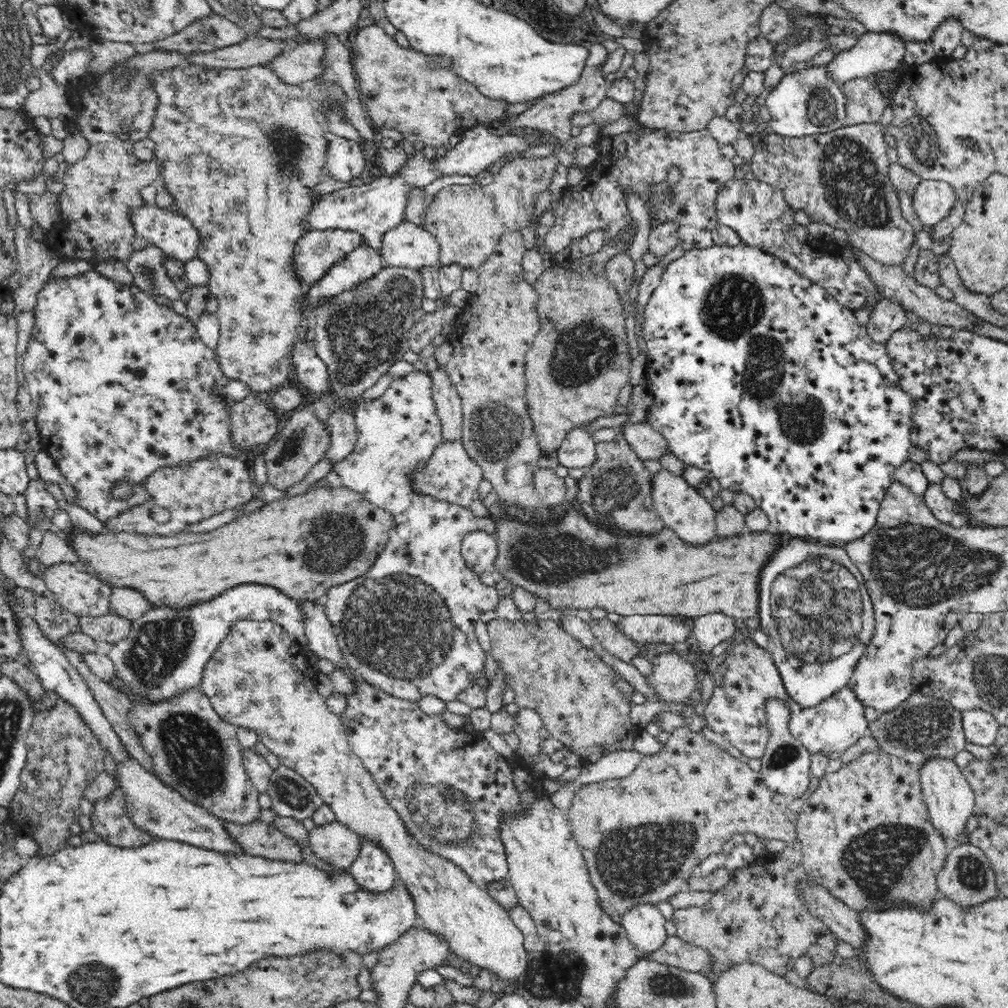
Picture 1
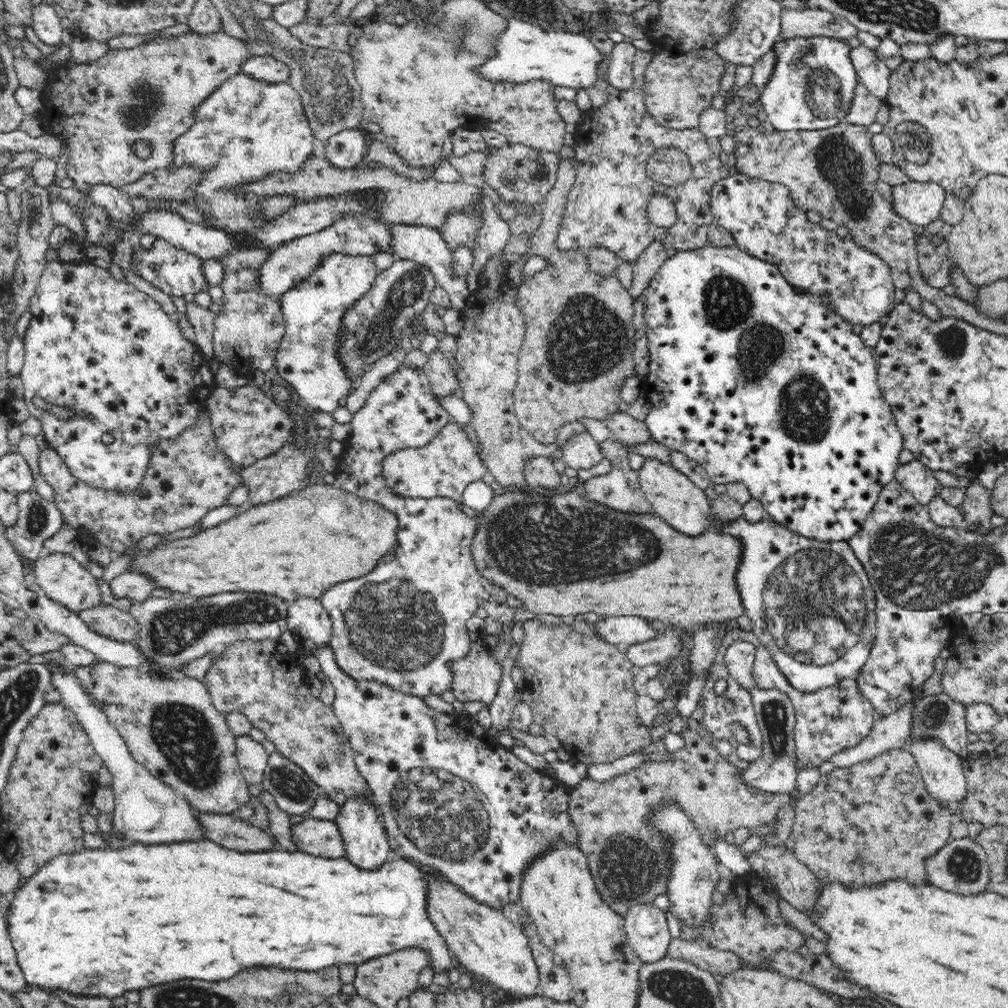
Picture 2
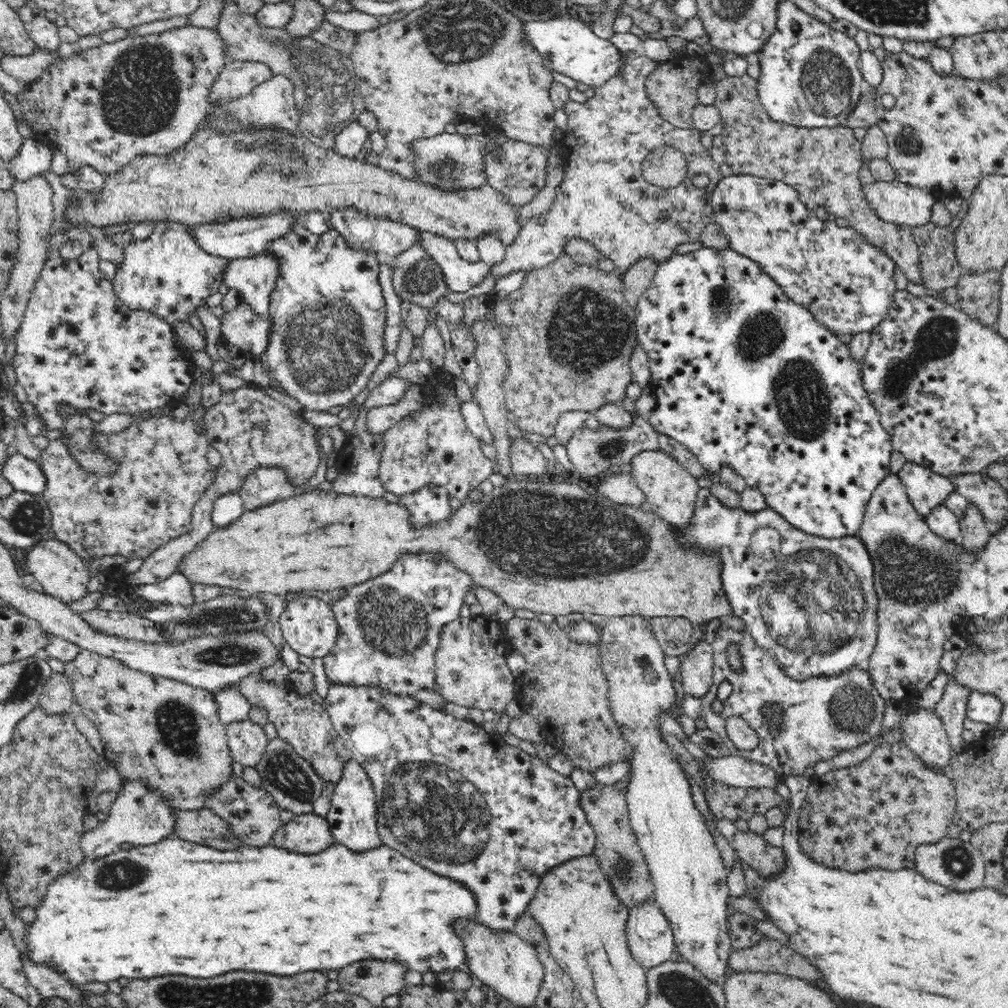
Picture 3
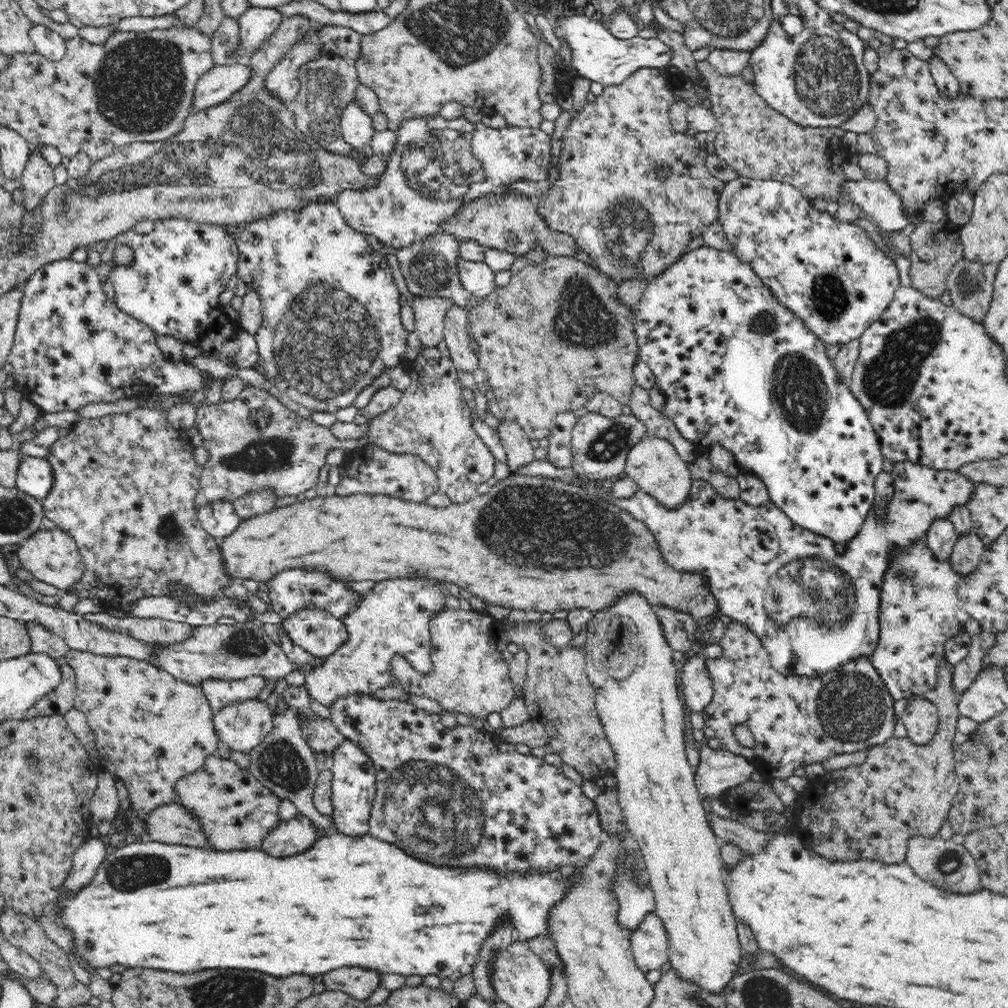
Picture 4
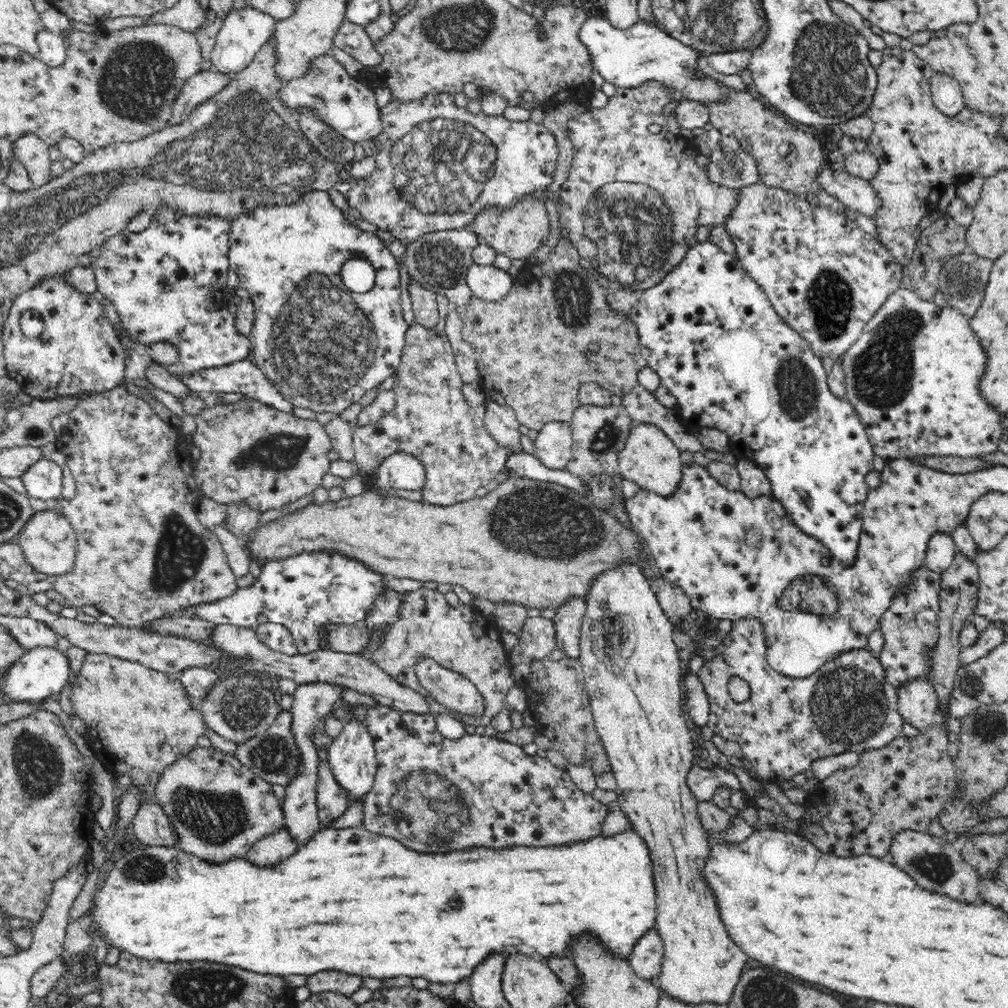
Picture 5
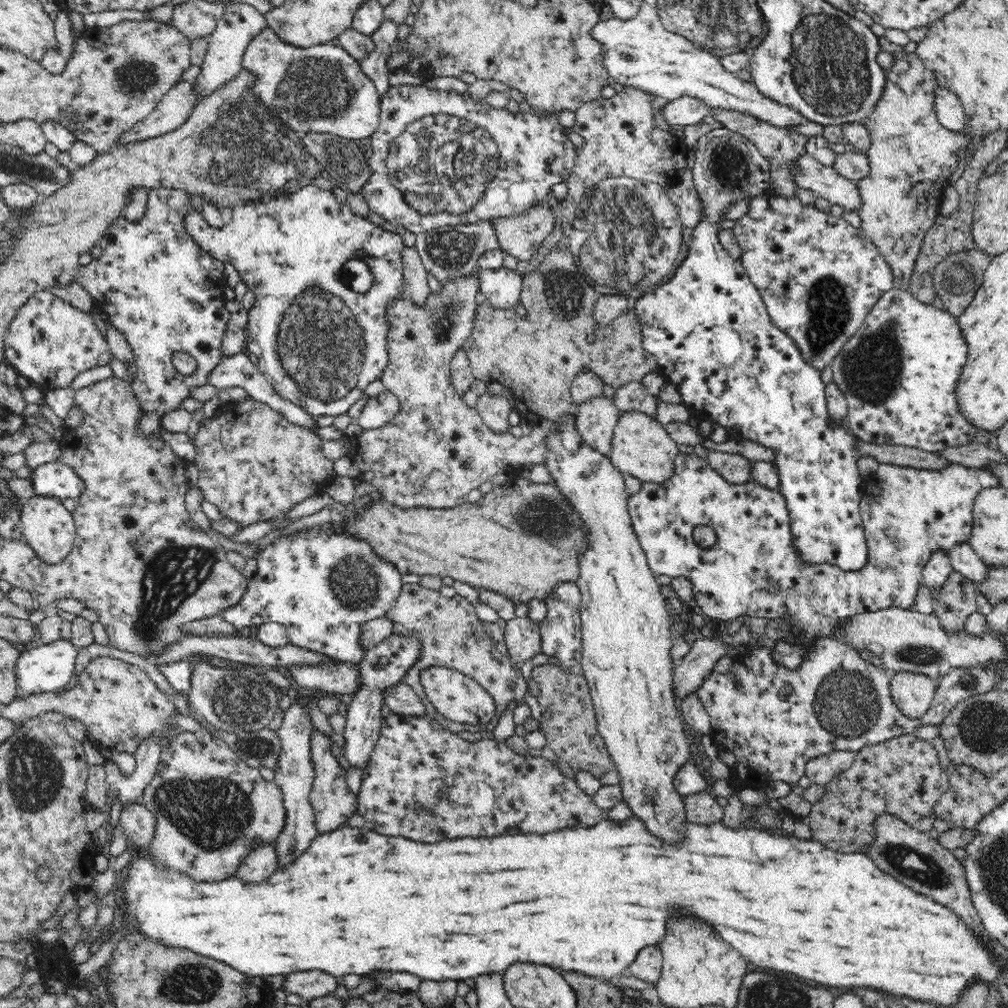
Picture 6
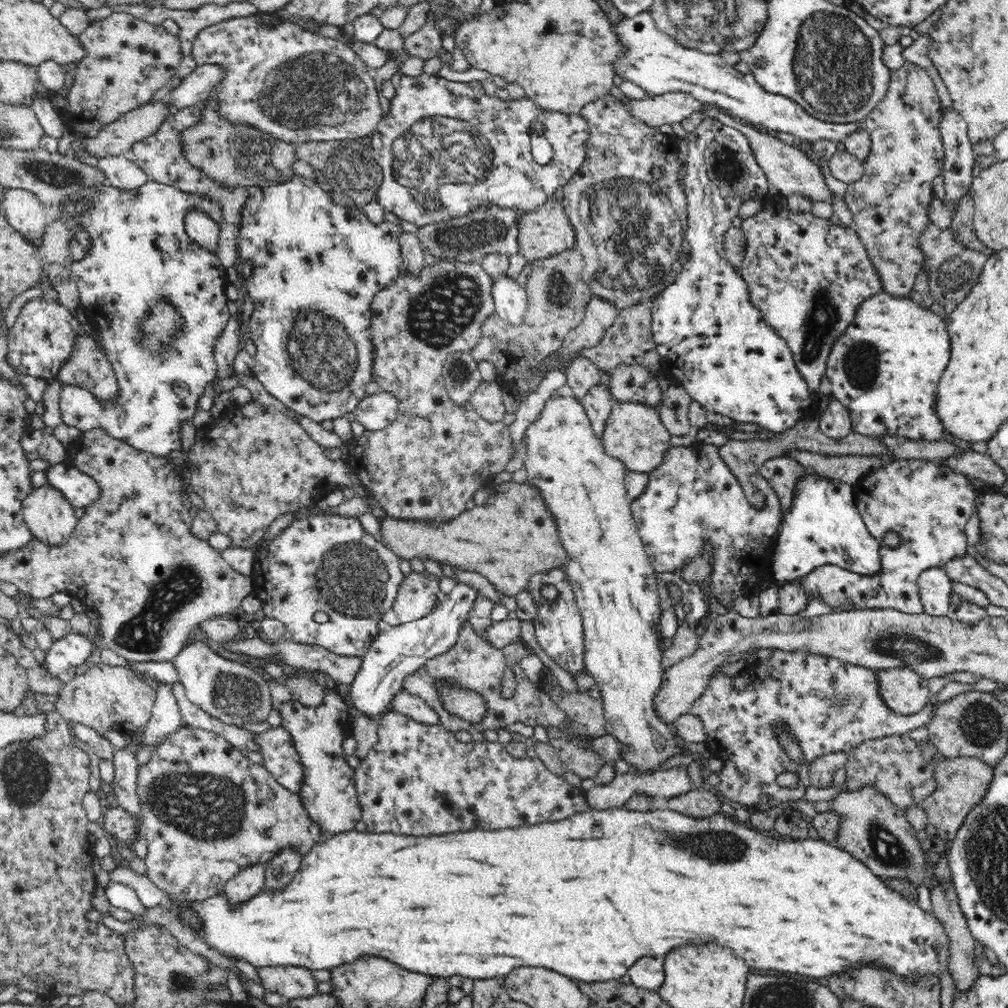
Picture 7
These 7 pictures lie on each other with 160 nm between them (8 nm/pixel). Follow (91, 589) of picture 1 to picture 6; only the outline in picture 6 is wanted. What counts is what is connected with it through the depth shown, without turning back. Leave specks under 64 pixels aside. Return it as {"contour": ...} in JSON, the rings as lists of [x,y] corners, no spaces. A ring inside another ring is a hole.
{"contour":[[[36,494],[23,501],[20,513],[22,543],[32,547],[32,550],[44,563],[48,563],[48,565],[62,564],[74,546],[76,532],[73,513],[60,503],[60,499],[41,497]]]}

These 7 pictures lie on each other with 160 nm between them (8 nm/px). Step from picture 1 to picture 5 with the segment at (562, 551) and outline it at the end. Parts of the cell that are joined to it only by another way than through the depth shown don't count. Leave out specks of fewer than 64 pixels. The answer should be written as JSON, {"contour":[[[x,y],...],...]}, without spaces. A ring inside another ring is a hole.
{"contour":[[[508,476],[485,496],[450,506],[419,503],[372,490],[364,490],[358,496],[344,496],[338,501],[317,503],[309,499],[292,507],[280,518],[262,522],[241,540],[250,560],[257,562],[260,568],[268,561],[303,552],[338,551],[379,575],[458,585],[472,595],[494,603],[514,603],[528,609],[557,609],[574,597],[586,600],[598,575],[622,565],[640,567],[650,584],[663,580],[652,563],[643,538],[633,526],[624,525],[614,513],[598,508],[590,496],[576,490],[553,482],[516,476]]]}

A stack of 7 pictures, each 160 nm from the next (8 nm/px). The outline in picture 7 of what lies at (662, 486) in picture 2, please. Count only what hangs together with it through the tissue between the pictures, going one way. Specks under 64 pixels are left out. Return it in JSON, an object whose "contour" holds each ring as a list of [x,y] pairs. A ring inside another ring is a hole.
{"contour":[[[615,401],[601,440],[606,454],[622,461],[628,471],[650,474],[664,462],[668,450],[672,448],[670,437],[656,407]]]}

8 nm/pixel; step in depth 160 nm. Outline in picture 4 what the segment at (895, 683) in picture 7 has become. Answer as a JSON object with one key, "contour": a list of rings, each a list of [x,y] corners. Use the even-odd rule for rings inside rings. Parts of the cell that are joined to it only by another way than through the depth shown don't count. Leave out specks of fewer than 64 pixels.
{"contour":[[[912,696],[902,714],[901,722],[906,727],[906,736],[915,745],[933,741],[940,724],[940,716],[933,700],[923,697],[926,696]]]}

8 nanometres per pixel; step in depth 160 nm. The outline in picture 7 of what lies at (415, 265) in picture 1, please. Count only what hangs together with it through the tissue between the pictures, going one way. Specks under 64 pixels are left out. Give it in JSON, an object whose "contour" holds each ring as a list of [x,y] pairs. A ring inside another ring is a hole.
{"contour":[[[507,275],[492,278],[490,292],[495,312],[508,324],[520,324],[526,317],[526,290]]]}

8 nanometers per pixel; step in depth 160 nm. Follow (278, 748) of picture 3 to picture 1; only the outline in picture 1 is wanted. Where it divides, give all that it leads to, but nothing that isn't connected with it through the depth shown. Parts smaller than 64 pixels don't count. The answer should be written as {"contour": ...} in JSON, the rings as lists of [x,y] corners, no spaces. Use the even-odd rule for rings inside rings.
{"contour":[[[280,764],[273,771],[270,786],[271,808],[276,815],[303,821],[313,818],[313,812],[323,804],[314,786],[296,771]]]}

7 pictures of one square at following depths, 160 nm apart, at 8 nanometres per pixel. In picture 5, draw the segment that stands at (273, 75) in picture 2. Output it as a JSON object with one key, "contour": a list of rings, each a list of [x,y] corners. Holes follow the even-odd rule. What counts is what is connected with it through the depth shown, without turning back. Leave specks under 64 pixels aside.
{"contour":[[[213,68],[194,74],[185,82],[177,100],[174,101],[173,117],[169,124],[180,124],[197,106],[225,89],[232,79],[233,74],[224,74]]]}

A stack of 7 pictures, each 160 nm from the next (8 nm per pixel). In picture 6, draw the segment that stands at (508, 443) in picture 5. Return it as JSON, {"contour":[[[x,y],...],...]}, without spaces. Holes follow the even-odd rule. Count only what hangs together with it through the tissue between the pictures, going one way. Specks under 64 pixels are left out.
{"contour":[[[484,393],[477,398],[475,410],[490,430],[496,433],[508,433],[512,427],[508,421],[508,415],[512,411],[510,403],[504,396]]]}

